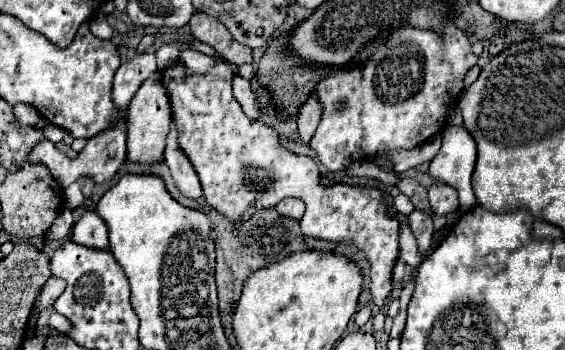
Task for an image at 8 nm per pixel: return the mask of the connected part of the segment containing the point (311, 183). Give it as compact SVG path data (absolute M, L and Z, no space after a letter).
M217 59L217 69L213 69L213 73L207 75L193 75L185 71L185 67L179 63L167 69L163 75L167 95L171 97L171 109L179 125L179 145L185 153L189 153L193 167L197 169L207 203L225 217L229 217L231 221L245 221L251 217L255 209L273 207L285 197L299 197L305 203L305 215L301 219L303 235L357 247L371 263L371 279L369 279L371 301L377 307L381 307L385 303L385 297L391 293L391 271L399 257L399 221L389 215L389 205L383 199L385 193L379 187L367 187L367 185L347 185L347 183L323 185L319 167L311 157L299 157L287 151L285 147L279 145L277 131L265 127L259 121L249 119L243 113L239 101L231 93L231 77L233 77L233 67L227 65L227 61L223 59Z

